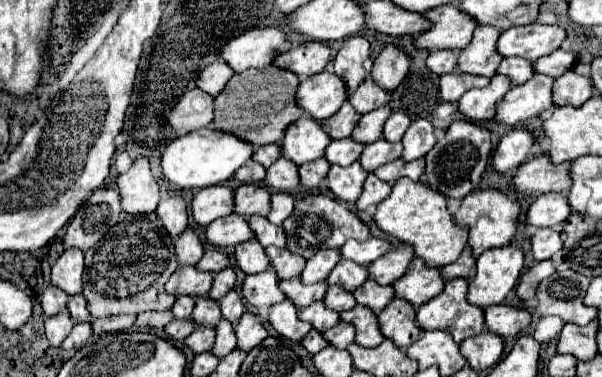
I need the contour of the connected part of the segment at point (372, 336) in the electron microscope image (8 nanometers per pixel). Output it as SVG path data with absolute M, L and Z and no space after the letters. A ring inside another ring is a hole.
M362 304L354 306L348 312L342 312L340 320L352 322L356 326L356 344L364 348L376 348L384 340L382 332L378 332L376 314L370 312L370 308L362 308Z

